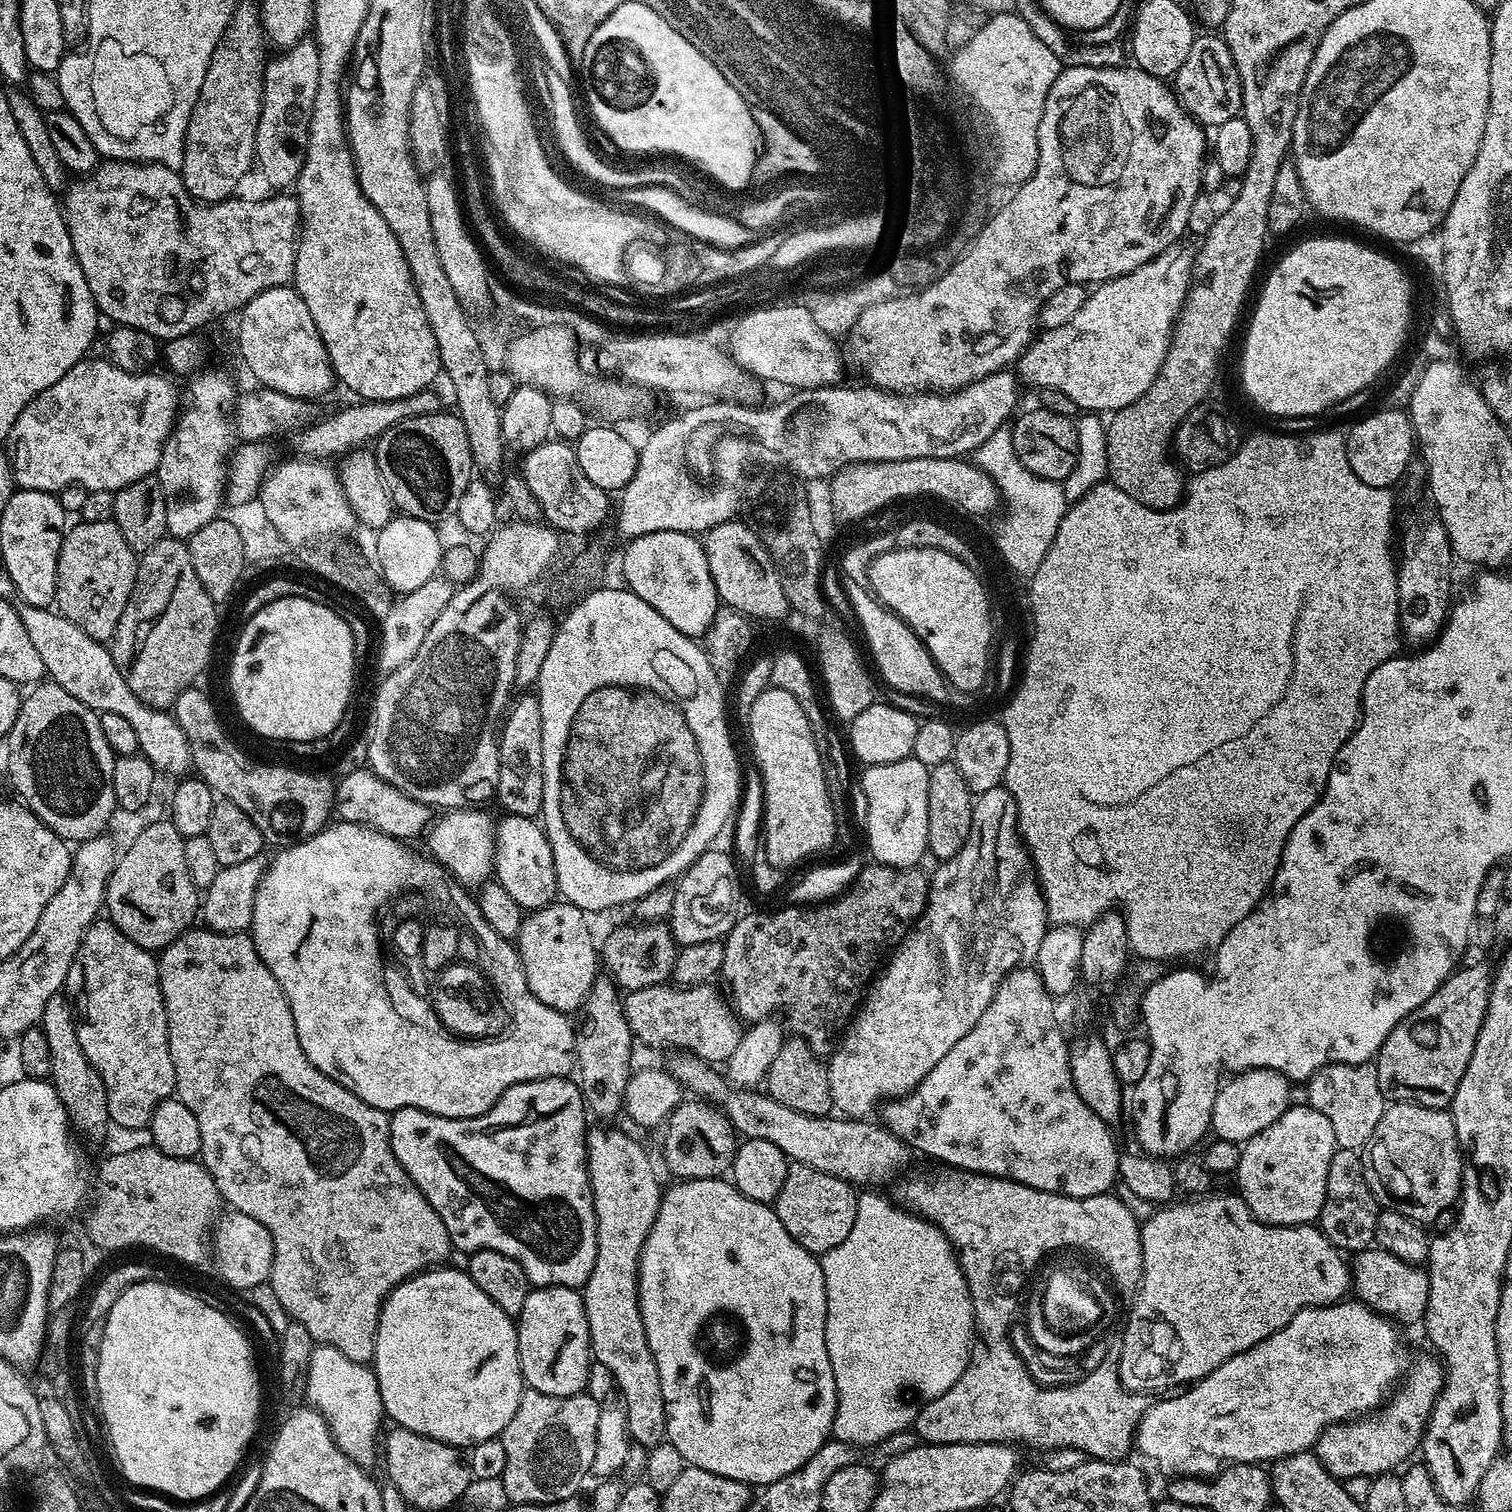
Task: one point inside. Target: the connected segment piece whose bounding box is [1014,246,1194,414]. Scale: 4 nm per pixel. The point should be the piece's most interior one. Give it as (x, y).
(1108, 355)

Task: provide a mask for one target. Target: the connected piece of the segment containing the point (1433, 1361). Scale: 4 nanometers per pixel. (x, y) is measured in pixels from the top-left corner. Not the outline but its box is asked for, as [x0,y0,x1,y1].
[1314,1355,1444,1482]

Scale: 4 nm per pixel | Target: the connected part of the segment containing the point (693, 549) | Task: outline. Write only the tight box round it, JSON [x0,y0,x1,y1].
[624,530,720,638]

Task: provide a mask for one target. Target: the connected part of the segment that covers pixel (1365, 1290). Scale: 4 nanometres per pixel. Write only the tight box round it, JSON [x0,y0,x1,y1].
[1352,1248,1429,1323]

